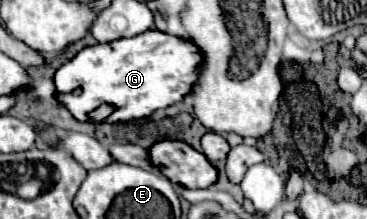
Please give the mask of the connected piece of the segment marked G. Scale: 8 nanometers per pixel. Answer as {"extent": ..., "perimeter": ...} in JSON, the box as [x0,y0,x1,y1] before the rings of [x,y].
{"extent":[55,29,203,123],"perimeter":[[[149,29],[137,37],[85,47],[73,59],[63,63],[55,73],[57,99],[79,121],[91,121],[89,113],[103,103],[113,103],[117,107],[107,119],[109,123],[143,119],[157,109],[183,101],[183,97],[193,91],[201,65],[203,55],[193,41]]]}

